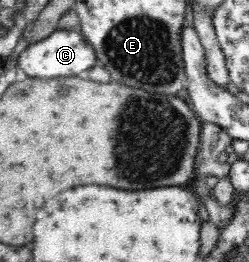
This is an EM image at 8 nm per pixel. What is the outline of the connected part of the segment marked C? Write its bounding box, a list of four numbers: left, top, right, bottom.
[18,29,95,79]

